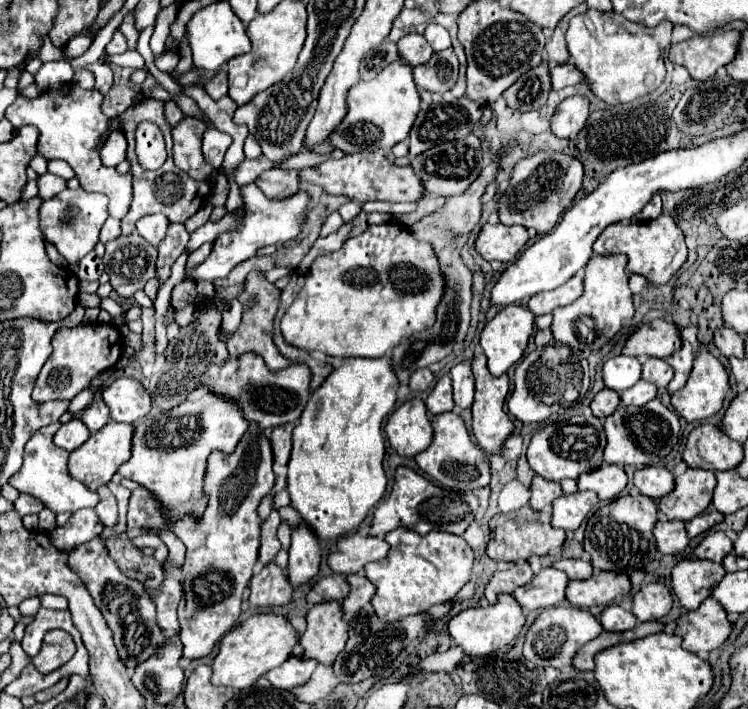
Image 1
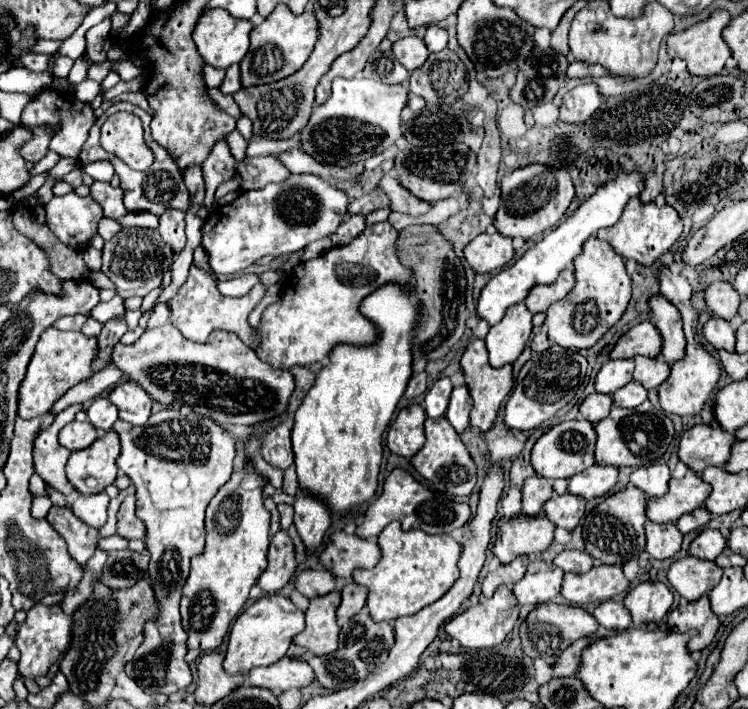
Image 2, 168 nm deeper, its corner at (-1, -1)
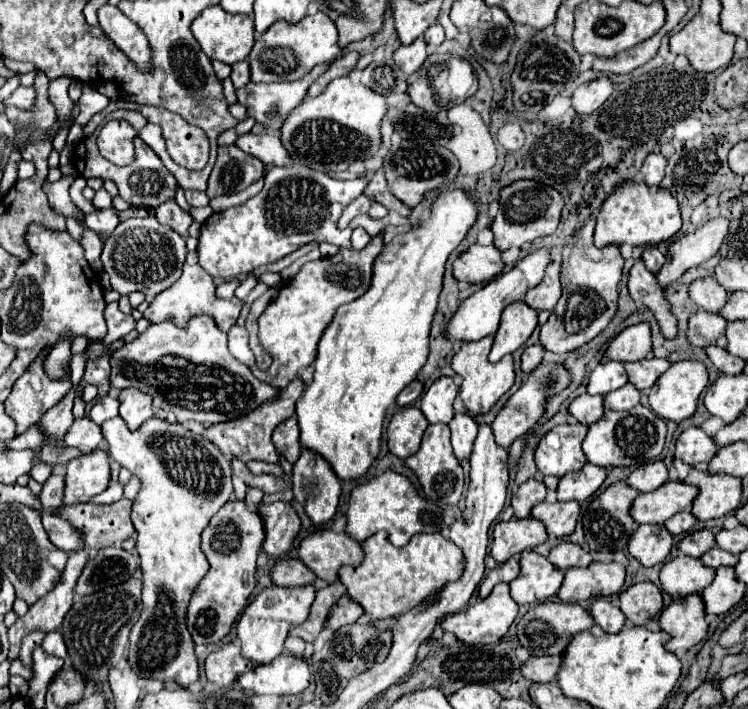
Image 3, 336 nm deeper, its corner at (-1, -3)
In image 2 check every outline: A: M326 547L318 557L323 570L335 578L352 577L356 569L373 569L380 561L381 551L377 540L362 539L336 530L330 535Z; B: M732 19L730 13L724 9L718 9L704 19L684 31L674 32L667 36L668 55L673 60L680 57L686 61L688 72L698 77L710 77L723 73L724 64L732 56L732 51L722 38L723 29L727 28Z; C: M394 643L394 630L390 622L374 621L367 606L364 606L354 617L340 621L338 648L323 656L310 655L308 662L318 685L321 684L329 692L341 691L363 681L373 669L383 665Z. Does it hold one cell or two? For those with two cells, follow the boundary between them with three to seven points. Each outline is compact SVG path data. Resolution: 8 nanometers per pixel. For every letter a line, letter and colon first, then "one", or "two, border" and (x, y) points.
A: one
B: one
C: one

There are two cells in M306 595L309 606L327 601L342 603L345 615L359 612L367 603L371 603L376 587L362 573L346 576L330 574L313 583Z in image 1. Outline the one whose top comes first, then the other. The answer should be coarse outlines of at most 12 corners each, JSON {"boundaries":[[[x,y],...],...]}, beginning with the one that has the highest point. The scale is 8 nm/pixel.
{"boundaries":[[[362,573],[345,576],[350,587],[345,615],[371,603],[376,587]],[[330,574],[313,583],[309,606],[342,603],[350,592],[345,576]]]}

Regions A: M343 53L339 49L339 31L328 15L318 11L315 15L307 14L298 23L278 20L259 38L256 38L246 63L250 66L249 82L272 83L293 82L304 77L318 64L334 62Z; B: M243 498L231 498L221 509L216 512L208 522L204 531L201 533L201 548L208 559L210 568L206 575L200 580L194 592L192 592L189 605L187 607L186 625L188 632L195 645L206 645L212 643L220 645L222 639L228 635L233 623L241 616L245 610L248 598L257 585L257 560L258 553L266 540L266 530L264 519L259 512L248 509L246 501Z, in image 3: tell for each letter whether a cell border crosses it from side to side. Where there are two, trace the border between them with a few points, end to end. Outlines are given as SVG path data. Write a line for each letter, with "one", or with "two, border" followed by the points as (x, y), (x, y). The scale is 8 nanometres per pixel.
A: one
B: one

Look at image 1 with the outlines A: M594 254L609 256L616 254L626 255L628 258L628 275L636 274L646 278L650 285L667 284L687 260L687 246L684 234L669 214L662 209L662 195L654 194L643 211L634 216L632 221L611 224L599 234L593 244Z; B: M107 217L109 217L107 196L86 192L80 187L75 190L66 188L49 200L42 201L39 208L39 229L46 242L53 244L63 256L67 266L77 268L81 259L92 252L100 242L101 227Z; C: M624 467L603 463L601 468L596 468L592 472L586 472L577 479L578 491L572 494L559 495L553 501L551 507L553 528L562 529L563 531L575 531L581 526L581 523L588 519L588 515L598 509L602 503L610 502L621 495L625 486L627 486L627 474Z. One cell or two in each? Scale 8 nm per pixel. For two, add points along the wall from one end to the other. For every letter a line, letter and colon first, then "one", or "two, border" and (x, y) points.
A: two, border (662, 213), (647, 221), (631, 222)
B: one
C: two, border (578, 491), (592, 490), (598, 496), (601, 503)

